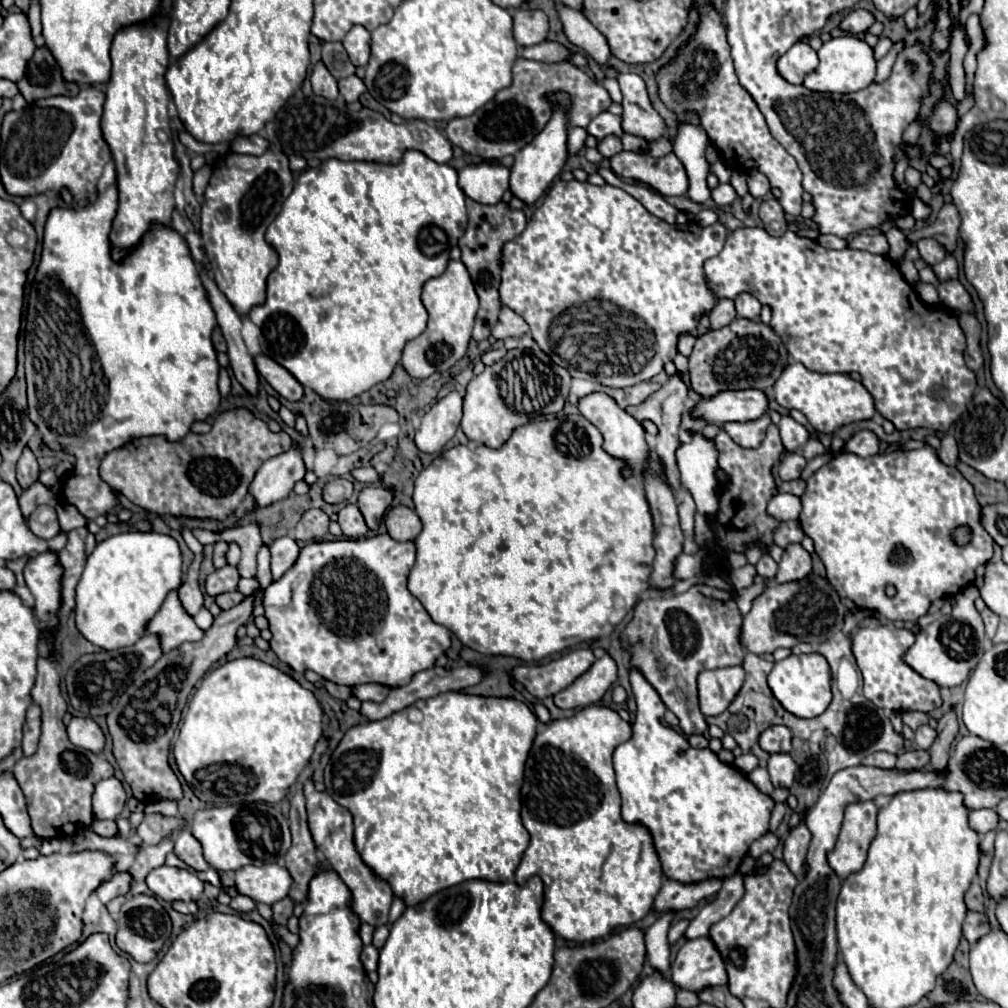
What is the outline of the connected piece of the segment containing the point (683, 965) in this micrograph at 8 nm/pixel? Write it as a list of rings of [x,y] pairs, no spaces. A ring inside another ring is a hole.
[[[708,937],[688,939],[680,947],[672,963],[670,979],[676,989],[694,993],[728,983],[724,961]]]

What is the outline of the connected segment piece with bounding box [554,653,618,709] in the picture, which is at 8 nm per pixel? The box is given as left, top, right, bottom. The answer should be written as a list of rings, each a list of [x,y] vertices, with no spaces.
[[[606,653],[604,657],[596,659],[594,665],[580,675],[570,687],[554,695],[554,703],[560,709],[576,709],[596,703],[604,697],[604,693],[616,683],[618,669],[616,661]]]

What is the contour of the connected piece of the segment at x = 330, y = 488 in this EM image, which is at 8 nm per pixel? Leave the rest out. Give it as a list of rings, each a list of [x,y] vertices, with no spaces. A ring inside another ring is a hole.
[[[332,479],[324,487],[324,501],[326,503],[342,503],[352,495],[352,483],[346,479]]]

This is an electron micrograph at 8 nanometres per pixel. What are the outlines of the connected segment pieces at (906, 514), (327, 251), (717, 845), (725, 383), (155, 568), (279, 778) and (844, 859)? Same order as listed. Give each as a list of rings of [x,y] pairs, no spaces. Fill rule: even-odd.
[[[922,447],[916,451],[894,451],[894,453],[884,453],[884,455],[874,455],[874,457],[858,457],[854,453],[840,453],[836,455],[830,463],[822,465],[808,481],[808,487],[802,495],[802,513],[798,517],[802,531],[812,537],[814,547],[818,557],[822,559],[824,567],[826,567],[826,577],[832,583],[832,587],[836,587],[840,597],[846,597],[850,601],[854,601],[860,609],[872,609],[876,613],[880,613],[884,619],[890,621],[918,621],[922,615],[926,615],[926,611],[930,609],[930,605],[940,599],[940,597],[950,597],[956,595],[960,591],[964,591],[968,585],[972,585],[974,581],[974,569],[978,565],[984,565],[994,551],[994,539],[984,531],[984,527],[980,525],[980,503],[974,497],[974,489],[972,485],[960,475],[960,471],[956,467],[948,467],[940,461],[938,451],[934,447]],[[958,525],[968,525],[972,529],[972,541],[966,547],[958,547],[952,541],[952,531]],[[886,585],[894,585],[896,587],[896,595],[894,597],[886,597],[884,587]]]
[[[406,151],[398,165],[328,159],[314,169],[302,171],[302,175],[296,179],[294,191],[284,201],[282,211],[278,213],[278,217],[272,221],[272,225],[266,231],[266,241],[278,253],[278,267],[268,277],[266,303],[254,307],[248,315],[250,321],[262,329],[262,335],[260,335],[262,353],[276,359],[276,363],[286,367],[304,387],[314,389],[322,399],[328,399],[328,401],[348,401],[348,399],[358,397],[360,393],[368,391],[376,383],[386,381],[392,375],[394,367],[398,365],[404,345],[408,341],[416,339],[426,329],[428,313],[422,305],[420,293],[428,279],[444,273],[448,259],[450,259],[450,249],[456,247],[458,239],[464,235],[466,221],[468,221],[464,201],[466,201],[466,195],[458,187],[456,171],[450,165],[440,165],[440,163],[428,159],[422,151]]]
[[[634,667],[630,685],[638,703],[634,733],[614,751],[624,821],[644,823],[650,829],[668,879],[698,883],[734,875],[750,843],[768,833],[774,801],[748,783],[744,773],[718,761],[710,749],[692,749],[684,735],[664,725],[660,717],[666,705]]]
[[[734,319],[728,327],[722,327],[720,331],[708,331],[696,339],[694,351],[690,355],[690,385],[698,395],[716,395],[716,391],[726,389],[762,389],[764,393],[772,395],[772,383],[780,377],[780,371],[790,363],[788,351],[784,351],[784,343],[780,343],[780,337],[764,323],[756,323],[750,319]]]
[[[122,531],[98,541],[76,589],[76,627],[96,647],[114,651],[144,637],[144,619],[156,615],[164,595],[182,583],[178,541],[164,533]]]
[[[250,657],[228,661],[208,673],[187,704],[182,721],[174,757],[194,795],[208,805],[282,801],[288,787],[308,765],[314,745],[322,737],[322,707],[312,691],[280,669]]]
[[[874,801],[850,803],[844,811],[842,829],[834,851],[828,855],[830,867],[846,879],[852,871],[860,871],[872,837],[876,835],[876,805]]]

